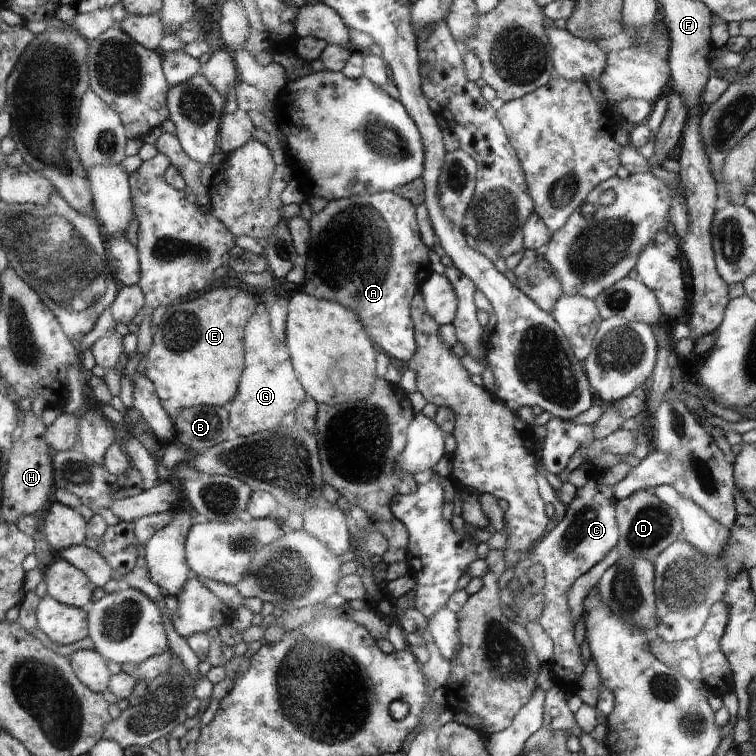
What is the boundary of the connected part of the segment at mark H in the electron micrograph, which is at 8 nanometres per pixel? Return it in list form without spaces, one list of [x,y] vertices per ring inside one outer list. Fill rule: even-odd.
[[[30,408],[26,411],[25,431],[20,440],[14,443],[10,457],[9,472],[5,478],[5,502],[3,518],[10,524],[18,524],[24,516],[40,512],[44,506],[50,506],[56,490],[56,468],[54,468],[54,450],[47,438],[48,426],[43,416],[38,416]]]

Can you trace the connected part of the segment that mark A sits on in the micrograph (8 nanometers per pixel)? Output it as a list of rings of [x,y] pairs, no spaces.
[[[394,191],[354,195],[334,199],[309,220],[310,240],[305,264],[306,280],[302,292],[328,301],[336,301],[352,309],[373,338],[374,344],[396,360],[407,362],[416,350],[414,327],[410,320],[410,300],[418,286],[433,273],[428,262],[428,247],[420,238],[416,220],[416,205]]]

